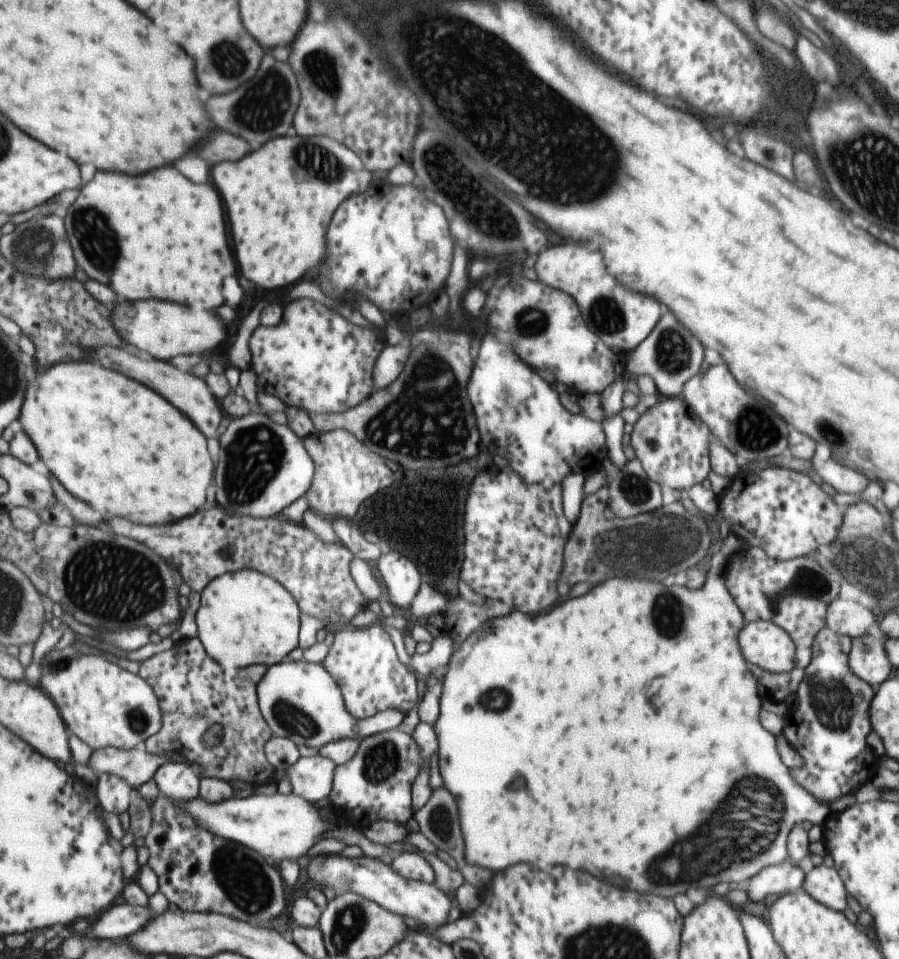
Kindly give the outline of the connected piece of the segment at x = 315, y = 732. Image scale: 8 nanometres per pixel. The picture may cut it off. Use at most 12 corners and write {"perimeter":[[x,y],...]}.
{"perimeter":[[285,660],[257,686],[274,736],[320,750],[397,729],[349,714],[322,664]]}

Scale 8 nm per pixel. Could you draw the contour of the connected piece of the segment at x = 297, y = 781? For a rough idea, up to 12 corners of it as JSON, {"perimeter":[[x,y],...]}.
{"perimeter":[[317,753],[303,754],[286,777],[293,794],[309,802],[334,789],[338,764]]}

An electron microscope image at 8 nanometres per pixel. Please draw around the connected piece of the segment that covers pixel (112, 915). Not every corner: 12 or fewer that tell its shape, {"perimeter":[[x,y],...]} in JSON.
{"perimeter":[[117,904],[95,924],[99,938],[123,940],[153,920],[149,906]]}

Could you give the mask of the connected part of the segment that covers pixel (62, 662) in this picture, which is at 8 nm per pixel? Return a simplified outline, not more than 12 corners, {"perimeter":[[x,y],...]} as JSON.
{"perimeter":[[73,646],[40,687],[93,751],[162,730],[142,677]]}

